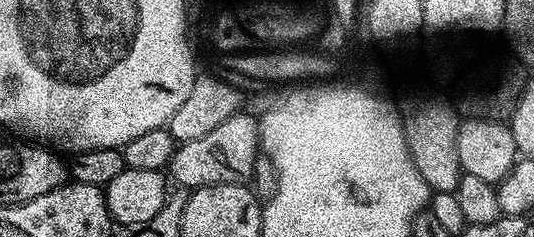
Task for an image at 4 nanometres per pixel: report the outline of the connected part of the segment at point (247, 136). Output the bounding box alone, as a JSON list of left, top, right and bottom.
[168,113,260,189]

